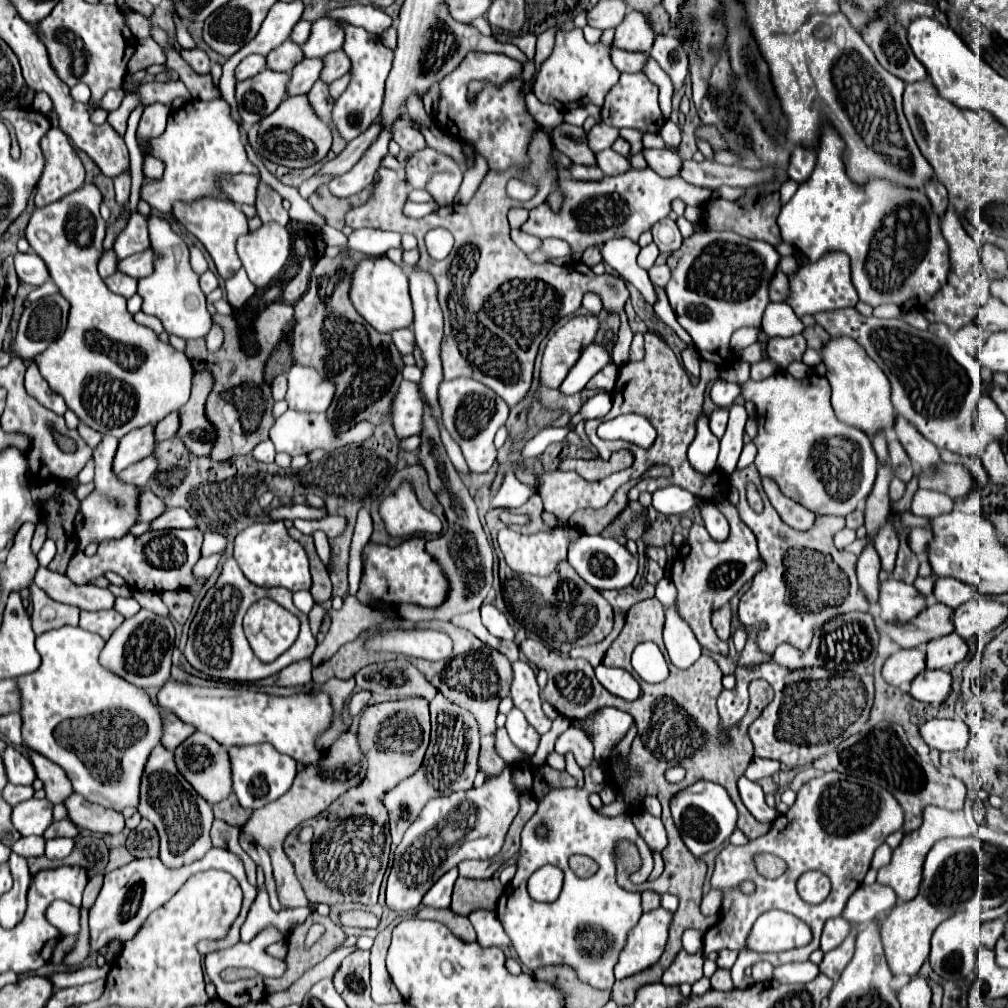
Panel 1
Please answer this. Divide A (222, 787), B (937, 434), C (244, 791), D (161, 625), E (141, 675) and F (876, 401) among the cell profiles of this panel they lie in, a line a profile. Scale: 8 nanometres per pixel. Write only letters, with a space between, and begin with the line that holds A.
A
B
C
D E
F

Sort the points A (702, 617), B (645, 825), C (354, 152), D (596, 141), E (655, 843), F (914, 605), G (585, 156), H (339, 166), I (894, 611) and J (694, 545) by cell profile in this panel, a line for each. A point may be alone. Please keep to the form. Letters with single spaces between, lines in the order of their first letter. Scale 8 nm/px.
A J
B E
C H
D
F I
G

